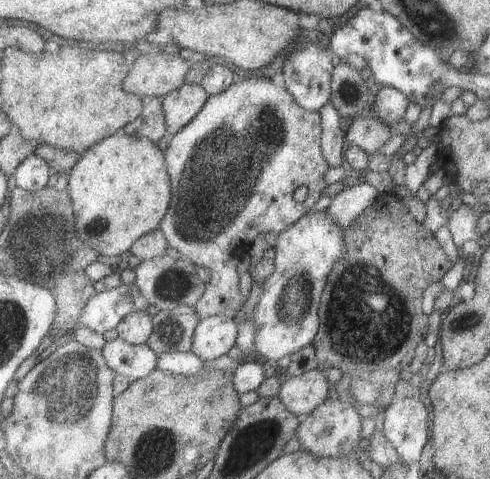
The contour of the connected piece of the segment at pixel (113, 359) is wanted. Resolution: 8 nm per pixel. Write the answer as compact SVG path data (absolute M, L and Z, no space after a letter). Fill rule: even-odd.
M117 336L105 342L102 348L109 366L117 373L128 376L131 380L146 377L158 367L158 352L149 343L134 345Z

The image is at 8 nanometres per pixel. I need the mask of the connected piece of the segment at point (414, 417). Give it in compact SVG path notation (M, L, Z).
M397 396L384 413L385 423L382 430L385 431L387 438L395 443L405 463L419 463L429 442L429 410L423 401L418 396Z

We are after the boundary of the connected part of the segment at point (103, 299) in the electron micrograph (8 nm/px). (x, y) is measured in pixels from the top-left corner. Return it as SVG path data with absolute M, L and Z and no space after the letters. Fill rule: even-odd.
M136 282L122 283L114 289L107 288L85 304L79 328L88 327L99 334L105 334L107 330L117 329L128 314L145 311L149 304L150 300Z

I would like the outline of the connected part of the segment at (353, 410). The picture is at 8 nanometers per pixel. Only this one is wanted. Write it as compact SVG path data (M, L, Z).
M341 398L327 400L321 406L318 406L313 413L302 417L302 424L298 428L296 436L301 448L310 450L320 457L355 456L355 452L359 450L359 442L361 442L362 417L353 403Z

